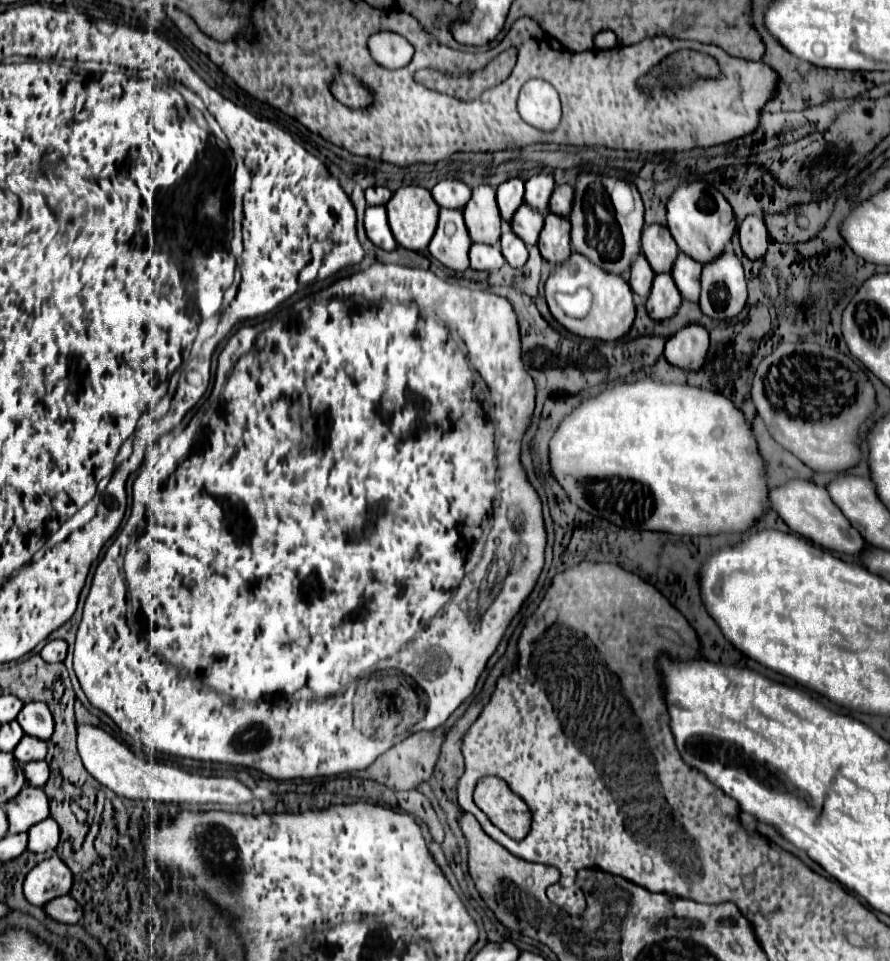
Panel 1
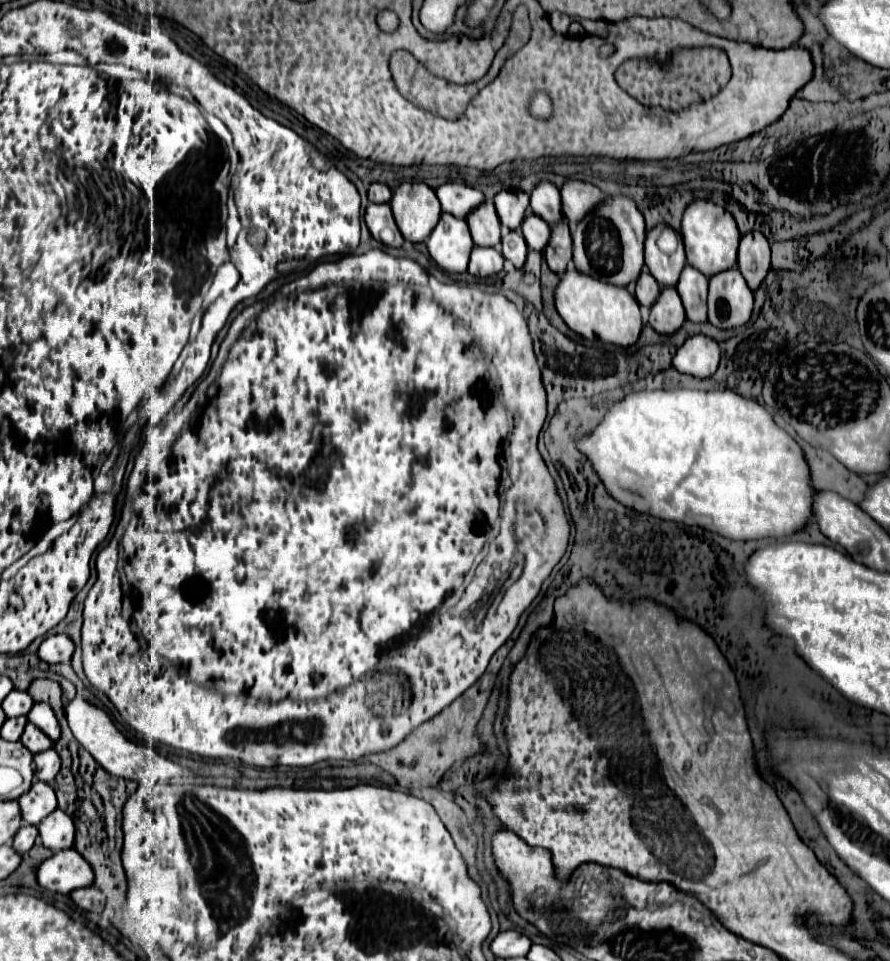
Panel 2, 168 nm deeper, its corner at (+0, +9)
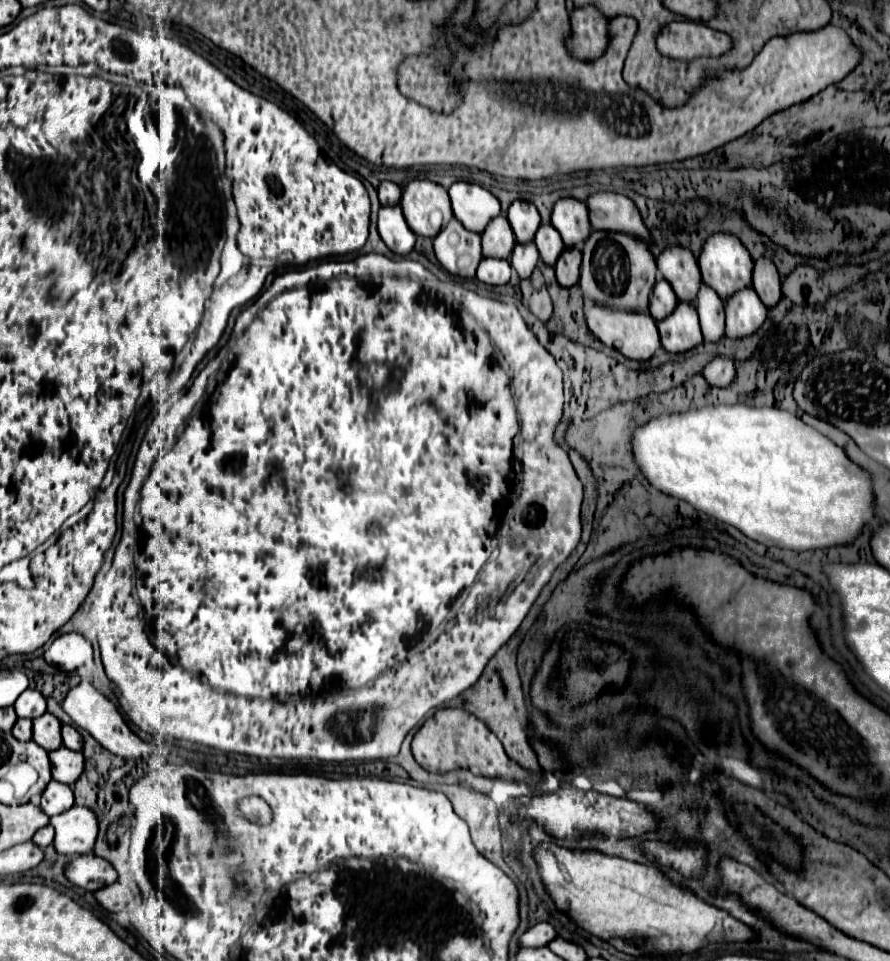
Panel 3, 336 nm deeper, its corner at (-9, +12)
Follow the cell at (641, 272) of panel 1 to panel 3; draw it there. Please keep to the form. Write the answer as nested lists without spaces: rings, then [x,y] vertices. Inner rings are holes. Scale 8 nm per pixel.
[[[659,280],[655,284],[651,300],[649,300],[649,314],[657,322],[661,322],[661,320],[665,320],[665,316],[669,316],[669,312],[673,312],[675,306],[677,306],[677,296],[675,296],[673,288],[665,280]]]

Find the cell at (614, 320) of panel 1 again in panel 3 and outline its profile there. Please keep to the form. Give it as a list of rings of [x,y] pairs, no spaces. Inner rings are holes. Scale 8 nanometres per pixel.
[[[591,306],[585,310],[587,314],[587,324],[591,332],[609,348],[619,350],[625,358],[629,360],[649,360],[661,346],[659,342],[659,332],[657,332],[657,322],[647,314],[647,312],[623,312],[623,310],[609,310],[605,306]]]

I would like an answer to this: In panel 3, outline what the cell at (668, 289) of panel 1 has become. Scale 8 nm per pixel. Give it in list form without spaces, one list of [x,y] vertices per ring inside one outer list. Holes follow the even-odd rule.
[[[679,302],[669,318],[657,322],[657,328],[661,334],[663,348],[671,354],[689,352],[703,342],[697,310],[695,306],[685,302]]]

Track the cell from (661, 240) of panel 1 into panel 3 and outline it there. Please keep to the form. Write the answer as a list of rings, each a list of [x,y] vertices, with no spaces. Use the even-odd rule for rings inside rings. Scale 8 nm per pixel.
[[[681,246],[665,248],[661,256],[657,256],[657,268],[671,284],[677,298],[693,304],[693,296],[701,286],[701,272],[693,254]]]

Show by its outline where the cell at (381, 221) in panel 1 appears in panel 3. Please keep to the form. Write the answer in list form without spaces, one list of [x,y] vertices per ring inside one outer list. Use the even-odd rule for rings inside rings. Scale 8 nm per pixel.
[[[381,206],[379,234],[387,248],[399,256],[409,254],[415,246],[415,234],[407,228],[401,206]]]

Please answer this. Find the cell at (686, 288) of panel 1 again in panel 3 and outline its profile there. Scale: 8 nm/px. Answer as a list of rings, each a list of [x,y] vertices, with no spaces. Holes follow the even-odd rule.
[[[701,284],[695,308],[699,312],[703,340],[705,342],[717,342],[719,338],[723,338],[725,336],[723,302],[707,284]]]

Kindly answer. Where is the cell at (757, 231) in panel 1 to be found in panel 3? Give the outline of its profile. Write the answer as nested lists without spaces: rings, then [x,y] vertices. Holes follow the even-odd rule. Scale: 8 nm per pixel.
[[[761,258],[755,262],[753,288],[767,308],[775,308],[781,300],[781,280],[777,268],[769,258]]]

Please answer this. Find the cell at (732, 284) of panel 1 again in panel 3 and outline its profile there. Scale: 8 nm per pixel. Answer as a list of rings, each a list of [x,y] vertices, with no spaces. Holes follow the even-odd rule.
[[[745,288],[733,294],[725,306],[727,314],[727,336],[745,338],[755,334],[767,318],[767,308],[757,298],[753,288]]]

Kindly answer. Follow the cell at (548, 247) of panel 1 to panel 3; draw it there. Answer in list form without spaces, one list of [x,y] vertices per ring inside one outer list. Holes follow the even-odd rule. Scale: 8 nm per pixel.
[[[567,248],[557,264],[555,264],[555,270],[557,270],[557,282],[563,286],[563,288],[571,288],[577,284],[579,280],[579,266],[581,266],[581,252],[577,248]]]

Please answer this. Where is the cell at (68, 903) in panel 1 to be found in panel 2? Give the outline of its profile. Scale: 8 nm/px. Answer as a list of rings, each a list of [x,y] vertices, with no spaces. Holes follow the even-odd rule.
[[[82,887],[82,889],[74,889],[70,893],[70,899],[80,907],[80,909],[86,909],[86,911],[96,911],[100,907],[104,907],[104,897],[102,893],[96,889],[96,887]]]

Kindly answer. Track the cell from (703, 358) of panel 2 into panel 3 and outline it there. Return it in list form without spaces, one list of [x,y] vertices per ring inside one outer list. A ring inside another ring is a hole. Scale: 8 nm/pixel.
[[[717,356],[713,362],[705,366],[703,376],[713,388],[727,388],[735,380],[735,364],[729,358]]]

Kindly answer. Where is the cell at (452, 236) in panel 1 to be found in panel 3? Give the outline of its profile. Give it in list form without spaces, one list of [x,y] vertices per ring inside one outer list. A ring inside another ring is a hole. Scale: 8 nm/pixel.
[[[455,218],[437,234],[433,248],[439,264],[461,278],[473,278],[483,258],[479,234],[465,230]]]

